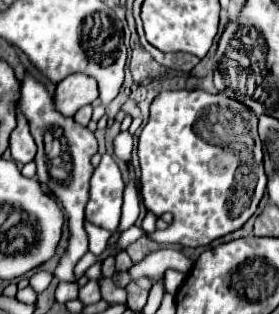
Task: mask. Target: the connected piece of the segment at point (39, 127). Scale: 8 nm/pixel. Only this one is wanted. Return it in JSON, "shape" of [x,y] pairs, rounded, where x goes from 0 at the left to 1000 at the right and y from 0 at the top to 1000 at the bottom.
{"shape":[[[90,232],[82,258],[75,258],[75,360],[90,366],[111,430],[133,455],[133,494],[125,494],[125,519],[133,519],[133,570],[140,583],[154,583],[161,602],[176,602],[183,621],[197,621],[197,634],[219,640],[240,697],[247,697],[247,729],[254,729],[254,761],[247,761],[247,787],[240,806],[219,818],[211,850],[197,857],[197,882],[211,895],[247,895],[247,901],[276,901],[276,882],[262,869],[276,831],[319,799],[312,793],[312,742],[297,729],[297,666],[312,646],[312,608],[319,608],[319,570],[326,570],[326,500],[348,487],[348,443],[341,430],[269,392],[254,373],[219,366],[197,347],[197,315],[190,303],[161,283],[161,271],[147,258],[133,258],[125,245],[111,245],[111,232]]]}

